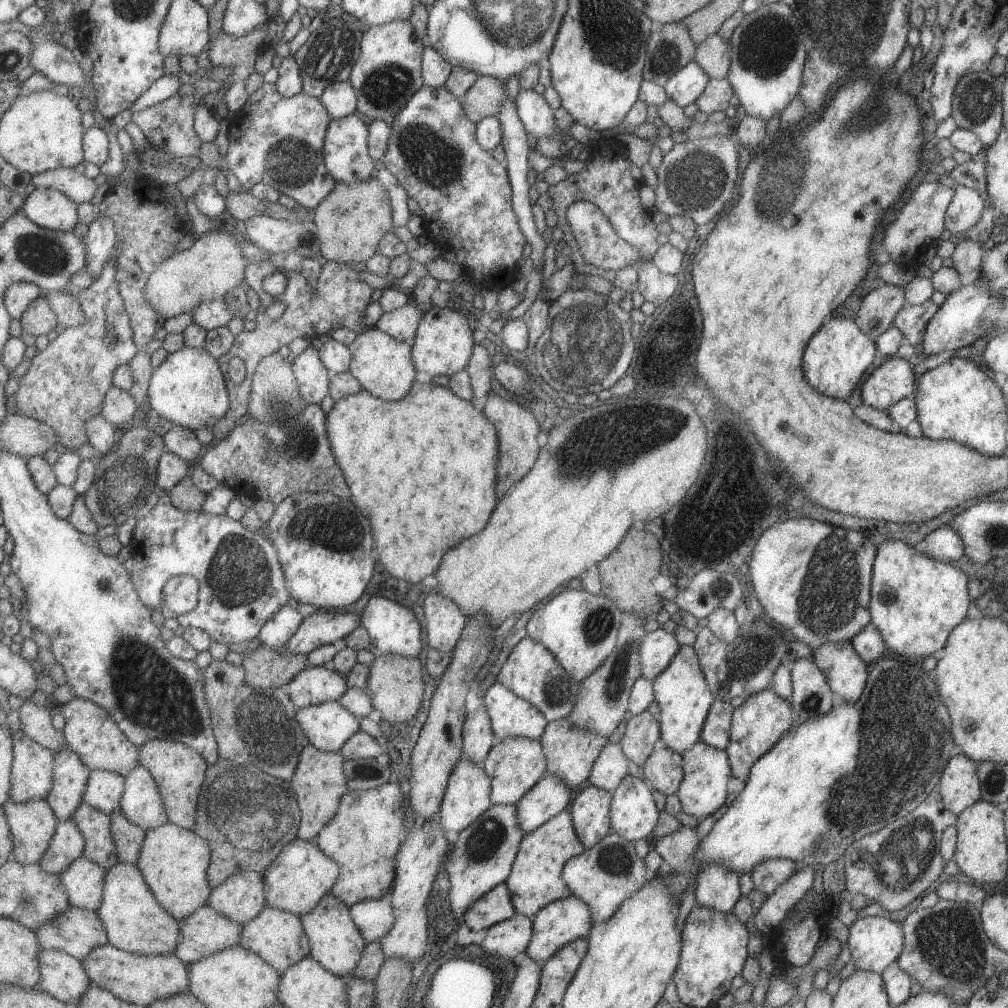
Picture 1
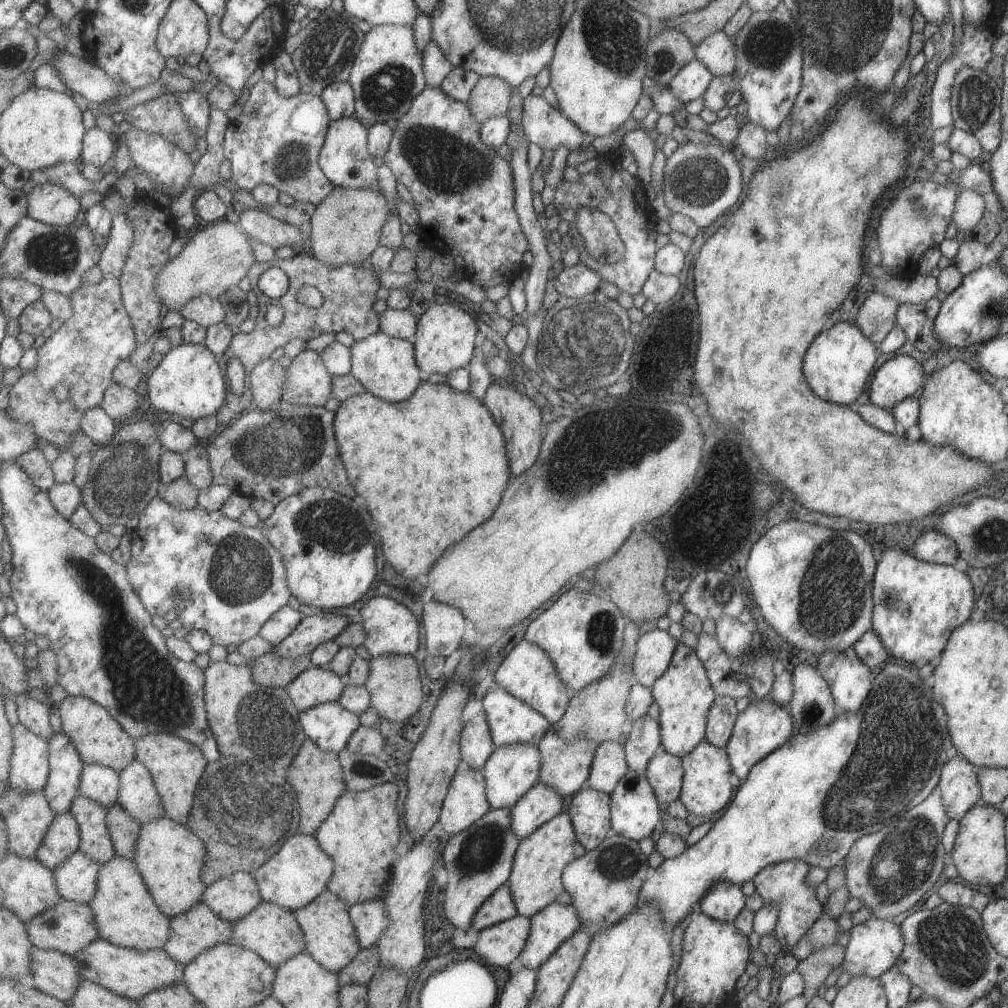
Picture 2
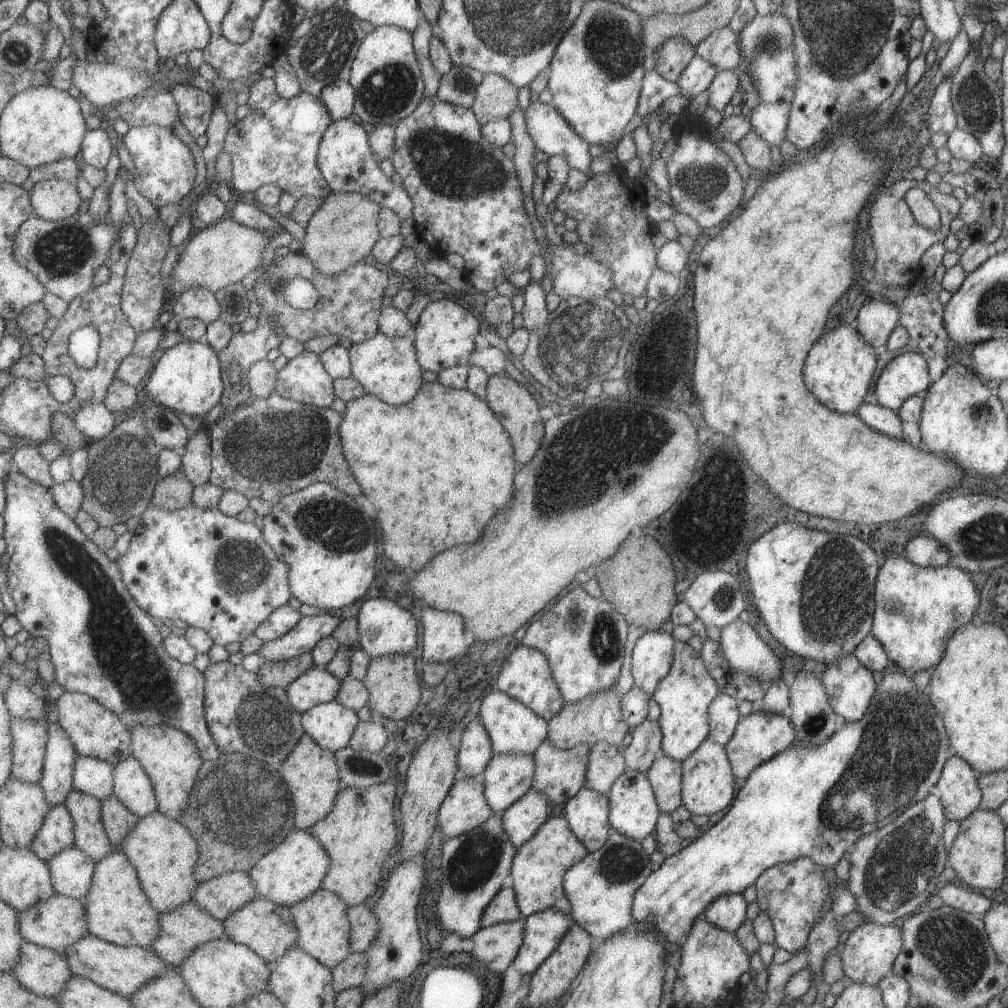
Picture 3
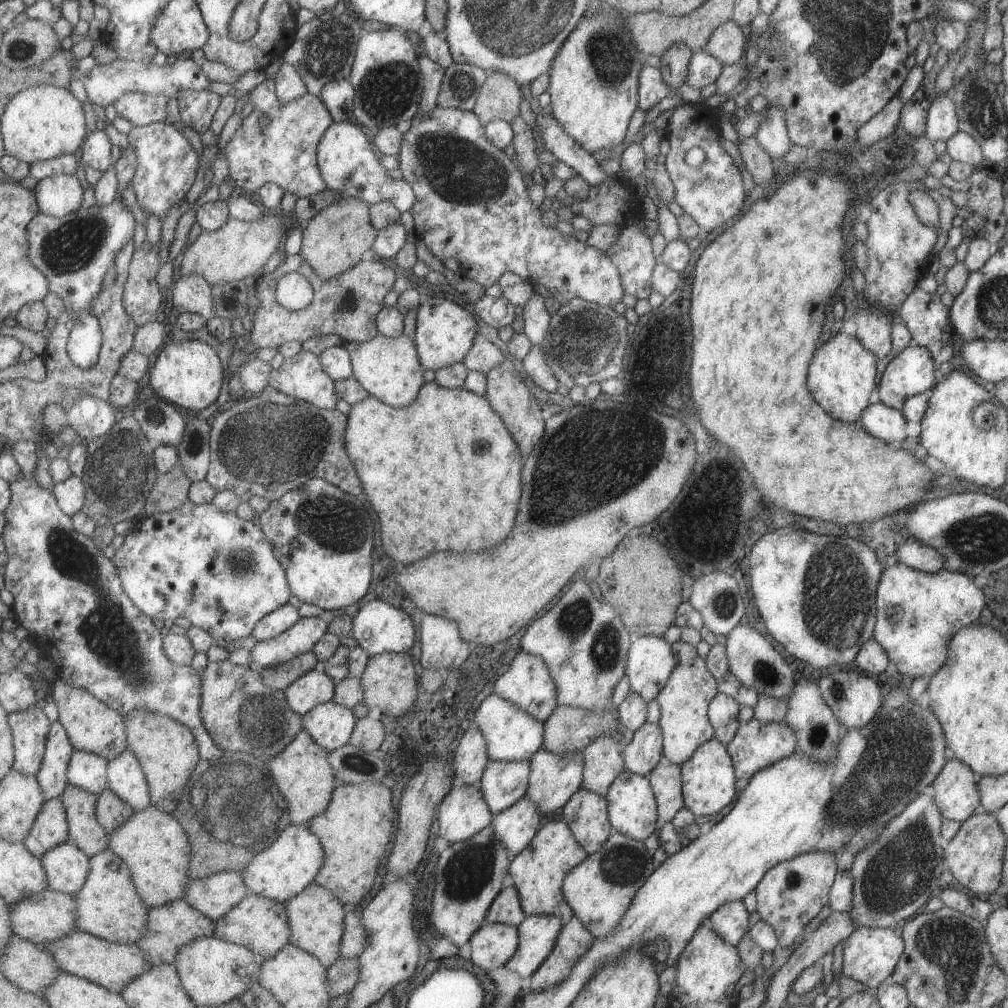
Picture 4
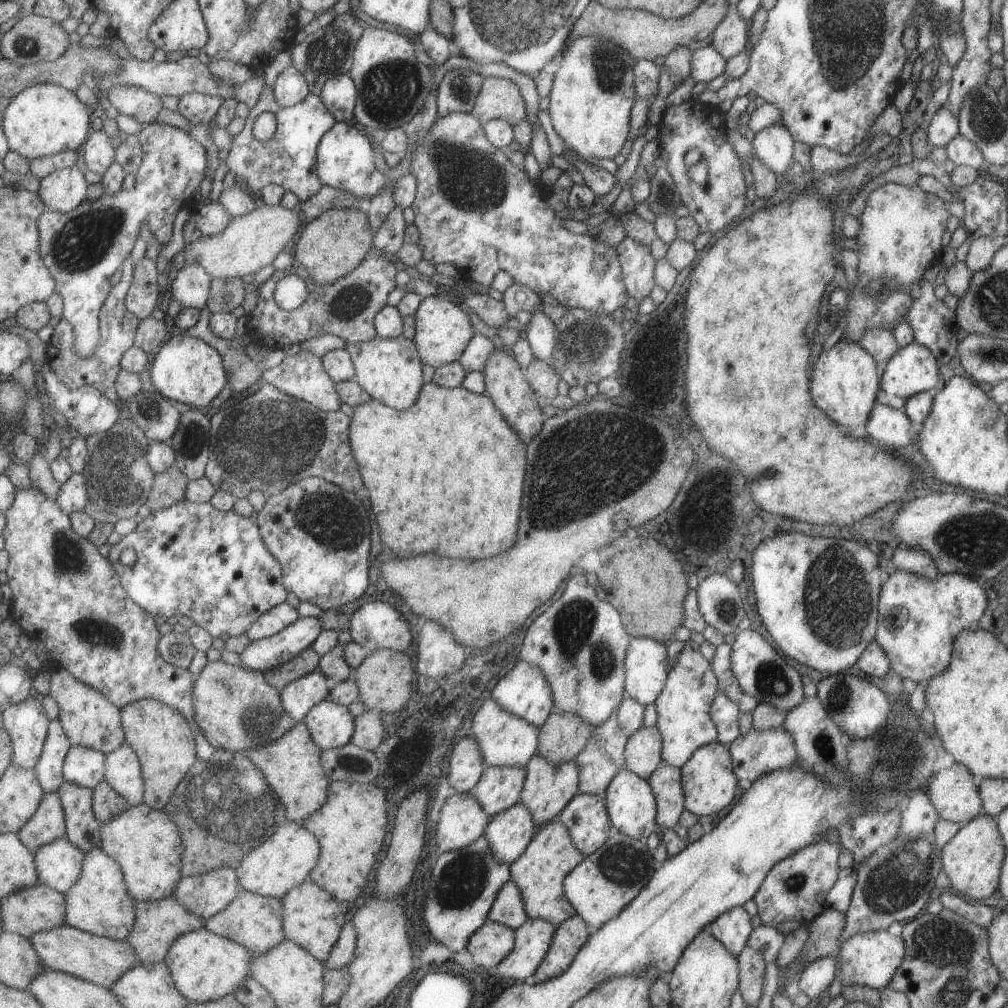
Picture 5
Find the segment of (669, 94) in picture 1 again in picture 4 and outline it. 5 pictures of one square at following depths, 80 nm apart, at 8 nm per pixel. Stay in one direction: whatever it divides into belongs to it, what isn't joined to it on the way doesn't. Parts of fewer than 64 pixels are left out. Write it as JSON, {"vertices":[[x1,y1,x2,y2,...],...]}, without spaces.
{"vertices":[[697,50,692,53,685,76,685,85,701,91,708,84,713,83,723,70,723,64,713,58,711,54]]}

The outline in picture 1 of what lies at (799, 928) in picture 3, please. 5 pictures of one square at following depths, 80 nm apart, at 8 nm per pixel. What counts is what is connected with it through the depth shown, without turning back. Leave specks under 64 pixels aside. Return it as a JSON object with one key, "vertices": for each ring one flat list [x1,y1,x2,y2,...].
{"vertices":[[765,859,757,863,749,873,754,889,769,896,776,886,787,880,795,871,792,860]]}

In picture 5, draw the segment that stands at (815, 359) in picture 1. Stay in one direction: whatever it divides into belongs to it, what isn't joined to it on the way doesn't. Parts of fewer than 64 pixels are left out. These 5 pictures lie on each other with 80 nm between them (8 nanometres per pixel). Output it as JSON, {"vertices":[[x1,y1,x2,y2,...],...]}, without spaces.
{"vertices":[[842,338,831,348,823,348,811,367,809,377,812,401,829,420,841,426,843,430,865,426,869,412,876,403,880,377,876,374,873,358,861,349,858,342,849,342]]}

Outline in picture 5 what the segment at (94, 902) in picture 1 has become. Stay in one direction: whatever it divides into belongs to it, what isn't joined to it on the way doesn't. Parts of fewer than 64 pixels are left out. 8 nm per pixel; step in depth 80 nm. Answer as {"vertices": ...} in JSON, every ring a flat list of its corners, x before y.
{"vertices":[[66,837,43,844,36,853,40,883,67,893,81,880,85,854]]}

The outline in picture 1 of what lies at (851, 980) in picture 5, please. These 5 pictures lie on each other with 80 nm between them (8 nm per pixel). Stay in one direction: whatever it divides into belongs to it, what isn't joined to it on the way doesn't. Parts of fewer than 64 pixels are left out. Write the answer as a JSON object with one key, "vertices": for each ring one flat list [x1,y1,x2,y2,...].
{"vertices":[[887,916,857,917,847,929,846,944,856,970,880,974,901,954,902,926]]}

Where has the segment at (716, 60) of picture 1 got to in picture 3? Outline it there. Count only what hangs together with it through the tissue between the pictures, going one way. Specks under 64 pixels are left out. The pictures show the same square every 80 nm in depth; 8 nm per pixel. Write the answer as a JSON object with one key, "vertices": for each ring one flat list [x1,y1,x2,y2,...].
{"vertices":[[728,26,710,32,695,48,695,55,712,64,717,72,740,69,738,33]]}

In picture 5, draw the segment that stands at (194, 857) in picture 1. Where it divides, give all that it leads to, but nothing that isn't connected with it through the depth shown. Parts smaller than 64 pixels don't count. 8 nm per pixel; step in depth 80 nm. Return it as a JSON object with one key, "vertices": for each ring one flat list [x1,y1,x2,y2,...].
{"vertices":[[145,803,130,806,129,810,109,822,101,822,101,848,115,858,123,869,129,894,136,901,159,901,173,897,183,870,183,840,177,824,165,811,157,811]]}

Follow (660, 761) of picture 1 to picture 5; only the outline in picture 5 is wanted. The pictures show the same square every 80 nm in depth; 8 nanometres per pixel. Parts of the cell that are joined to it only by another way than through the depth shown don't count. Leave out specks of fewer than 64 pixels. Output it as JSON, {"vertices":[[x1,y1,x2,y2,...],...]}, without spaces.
{"vertices":[[661,762,648,776,648,783,656,800,657,831,672,829,684,811,684,796,680,768]]}

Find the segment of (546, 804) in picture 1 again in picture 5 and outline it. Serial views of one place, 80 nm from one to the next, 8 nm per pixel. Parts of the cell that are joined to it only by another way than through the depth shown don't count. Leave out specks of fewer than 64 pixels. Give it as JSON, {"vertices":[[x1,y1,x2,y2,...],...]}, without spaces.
{"vertices":[[517,802,503,812,494,814,485,828,484,835,489,840,494,855,505,864,511,864,524,854,525,847,532,842,533,826,536,824,528,808,523,803]]}

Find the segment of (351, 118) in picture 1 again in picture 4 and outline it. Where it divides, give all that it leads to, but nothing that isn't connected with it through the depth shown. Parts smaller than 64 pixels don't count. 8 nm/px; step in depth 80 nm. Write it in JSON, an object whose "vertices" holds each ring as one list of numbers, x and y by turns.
{"vertices":[[356,121,334,122,318,148,321,174,329,189,339,192,344,197,357,198,369,204,389,200,401,213,411,212,417,202,417,194,411,182,404,177,393,180,389,172,381,166,381,161,376,146]]}

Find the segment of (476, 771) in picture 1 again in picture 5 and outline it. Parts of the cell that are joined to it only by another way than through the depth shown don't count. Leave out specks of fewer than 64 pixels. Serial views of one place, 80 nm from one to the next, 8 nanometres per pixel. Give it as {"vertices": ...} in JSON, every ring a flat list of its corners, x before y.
{"vertices":[[456,792,447,798,439,811,438,824,436,826,437,846,441,850,440,854,473,844,475,839,484,834,490,819,488,814,482,809,481,804,473,796,473,792]]}

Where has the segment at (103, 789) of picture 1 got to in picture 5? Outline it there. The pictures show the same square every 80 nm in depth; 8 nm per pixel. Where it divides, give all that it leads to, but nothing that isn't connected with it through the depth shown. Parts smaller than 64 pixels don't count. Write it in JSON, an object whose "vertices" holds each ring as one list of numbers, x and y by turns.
{"vertices":[[72,746,65,758,65,781,69,780,91,789,97,788,103,780,106,780,107,756,87,746]]}

